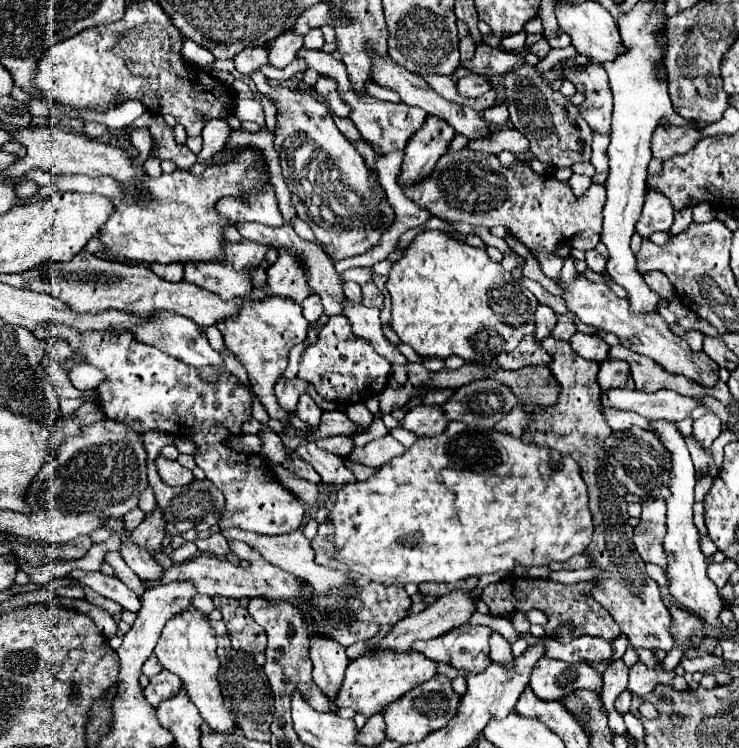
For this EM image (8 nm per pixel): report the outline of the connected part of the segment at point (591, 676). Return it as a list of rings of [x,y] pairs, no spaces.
[[[541,658],[531,674],[529,686],[541,700],[561,700],[579,688],[601,692],[603,678],[585,662],[567,664],[561,660]]]

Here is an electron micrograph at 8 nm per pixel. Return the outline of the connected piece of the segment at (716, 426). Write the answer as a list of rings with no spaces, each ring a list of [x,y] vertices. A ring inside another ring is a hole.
[[[705,414],[703,418],[695,420],[693,424],[693,440],[703,448],[711,450],[713,440],[721,434],[721,420],[715,414]]]

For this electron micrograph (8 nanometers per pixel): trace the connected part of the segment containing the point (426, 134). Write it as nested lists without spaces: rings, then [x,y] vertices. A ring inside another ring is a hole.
[[[427,116],[421,130],[417,130],[407,142],[399,182],[413,186],[431,176],[437,160],[447,152],[453,136],[455,132],[451,126],[447,126],[437,116]]]

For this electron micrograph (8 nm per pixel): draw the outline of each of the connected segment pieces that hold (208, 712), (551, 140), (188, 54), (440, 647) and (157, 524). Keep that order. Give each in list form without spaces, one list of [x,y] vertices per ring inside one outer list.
[[[189,606],[181,614],[167,620],[153,654],[157,656],[159,664],[165,670],[169,670],[181,678],[183,686],[191,694],[191,702],[197,706],[203,720],[209,722],[209,726],[215,732],[217,730],[219,732],[233,732],[235,722],[231,722],[231,712],[227,712],[227,708],[223,708],[223,698],[221,698],[221,690],[217,684],[219,658],[215,654],[215,648],[217,648],[215,630],[211,628],[207,616],[203,612],[199,612],[197,608]]]
[[[521,62],[511,72],[503,76],[505,98],[509,108],[509,120],[513,126],[525,134],[531,144],[531,152],[537,160],[547,166],[573,166],[575,162],[591,160],[591,128],[583,120],[577,106],[573,106],[561,92],[551,90],[549,82],[541,72],[529,64]]]
[[[189,38],[183,40],[183,50],[181,52],[183,52],[183,56],[187,60],[191,60],[193,64],[197,64],[199,68],[209,68],[215,62],[215,56],[207,48],[199,46],[197,42],[193,42]]]
[[[463,624],[443,636],[425,642],[413,642],[411,652],[421,652],[429,660],[447,662],[455,668],[465,668],[469,674],[475,674],[483,672],[483,668],[487,668],[487,662],[491,662],[487,654],[489,634],[491,628],[487,626]]]
[[[155,508],[151,514],[145,514],[145,520],[131,532],[131,540],[135,544],[147,548],[149,552],[157,552],[161,546],[161,540],[165,538],[165,518],[159,508]]]

